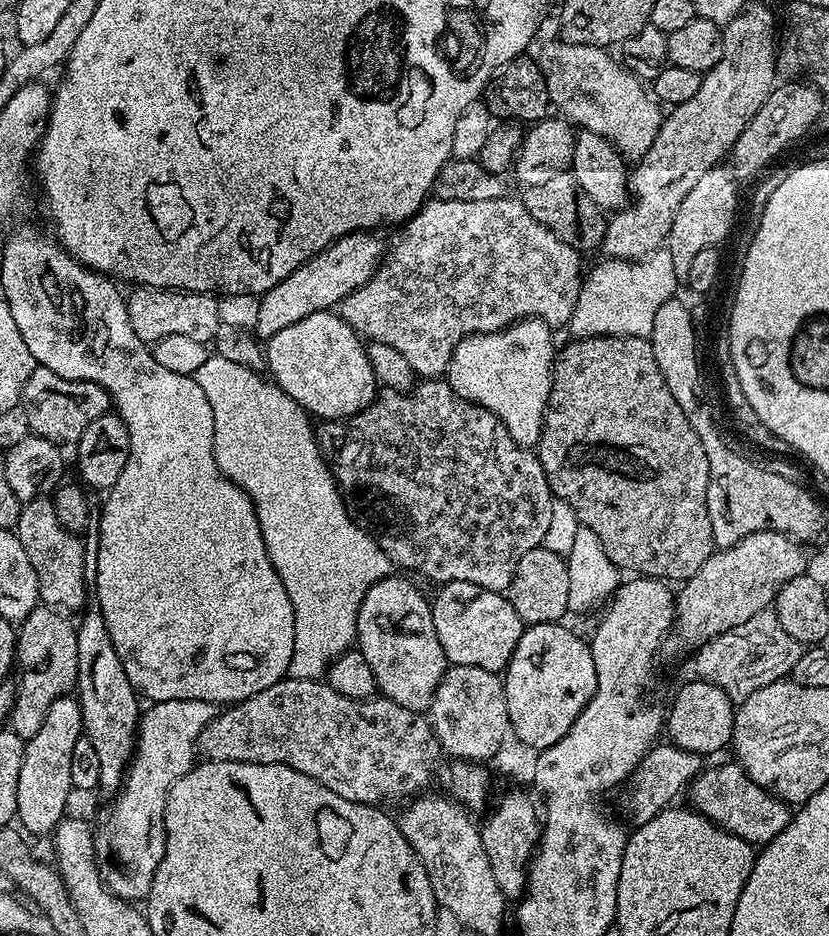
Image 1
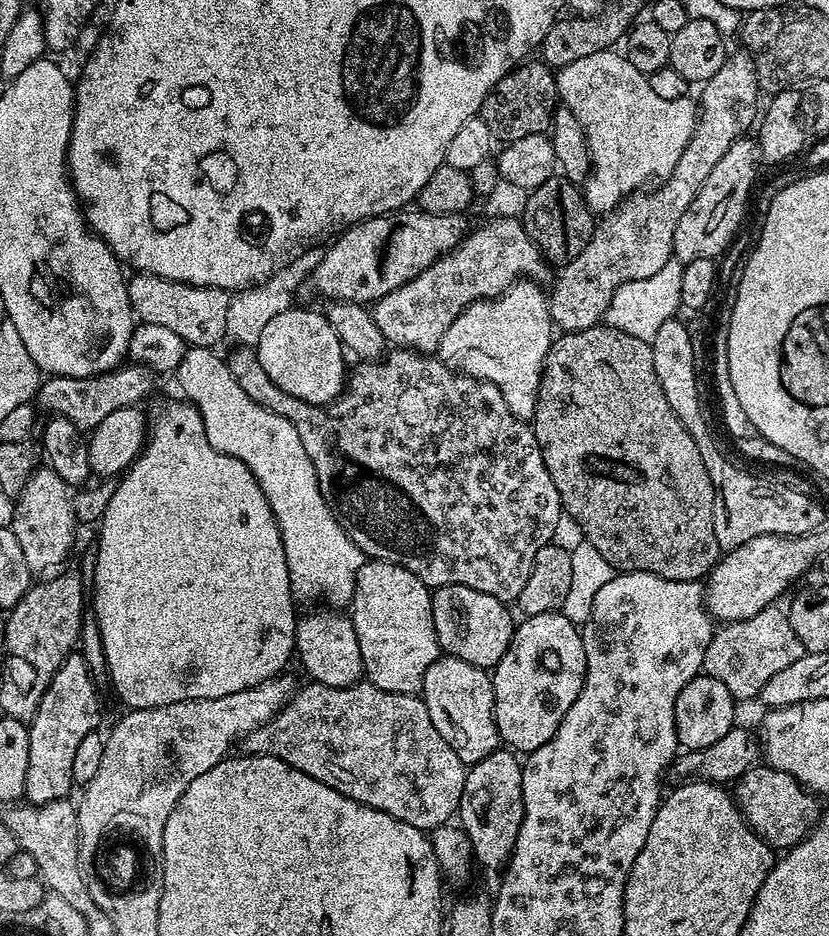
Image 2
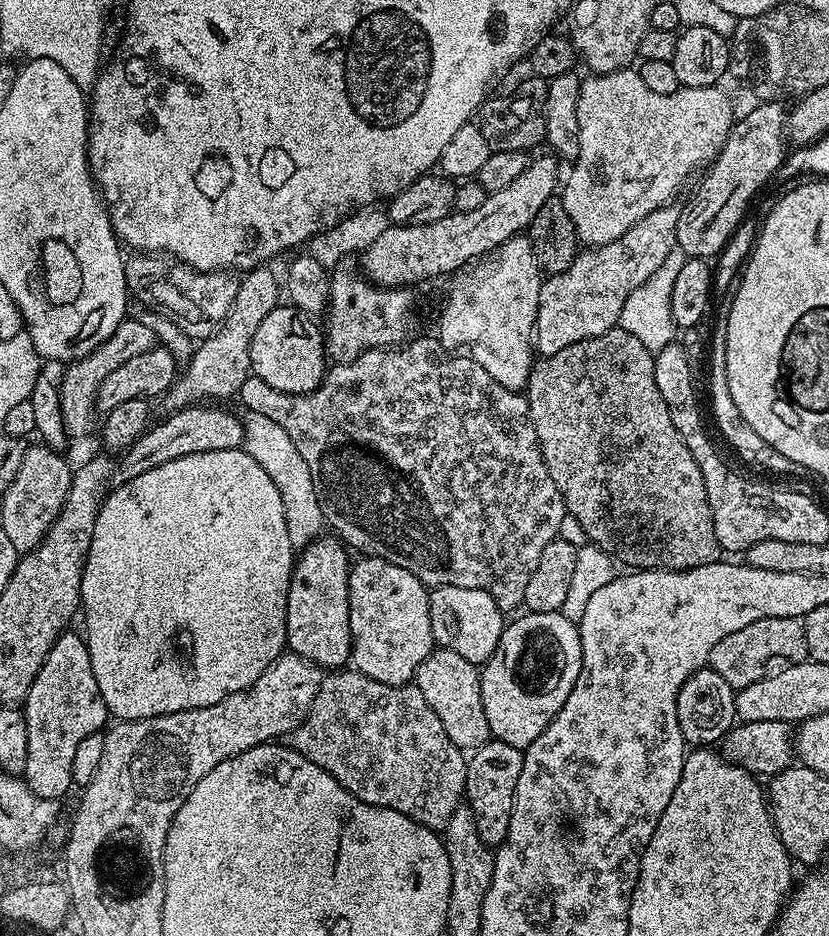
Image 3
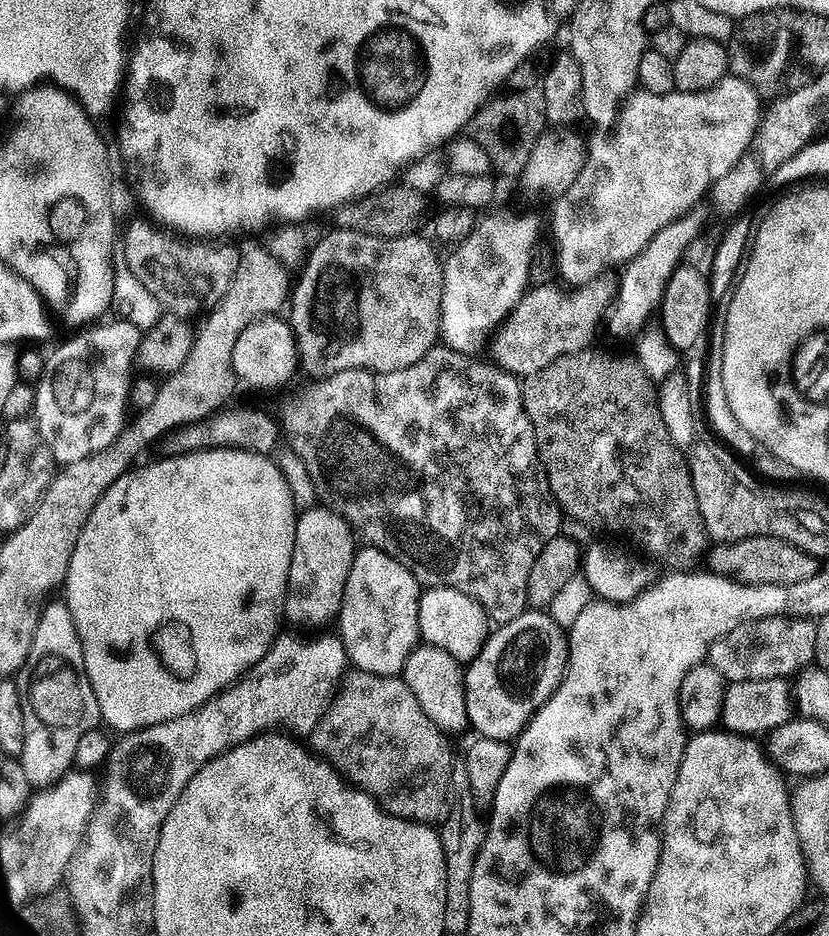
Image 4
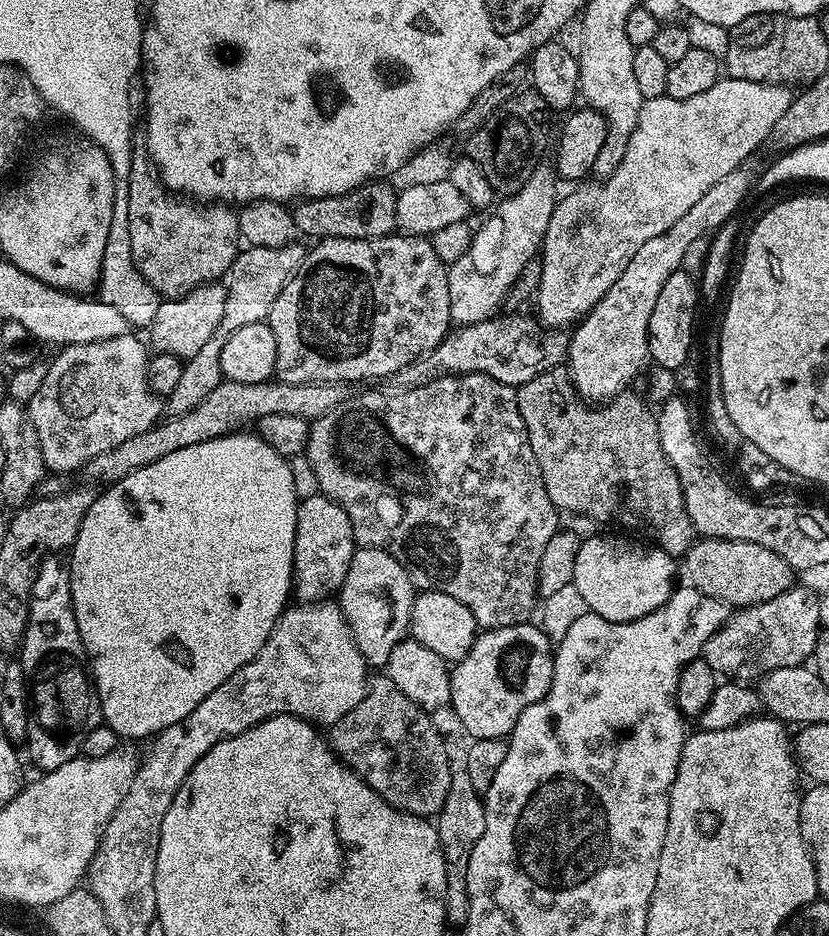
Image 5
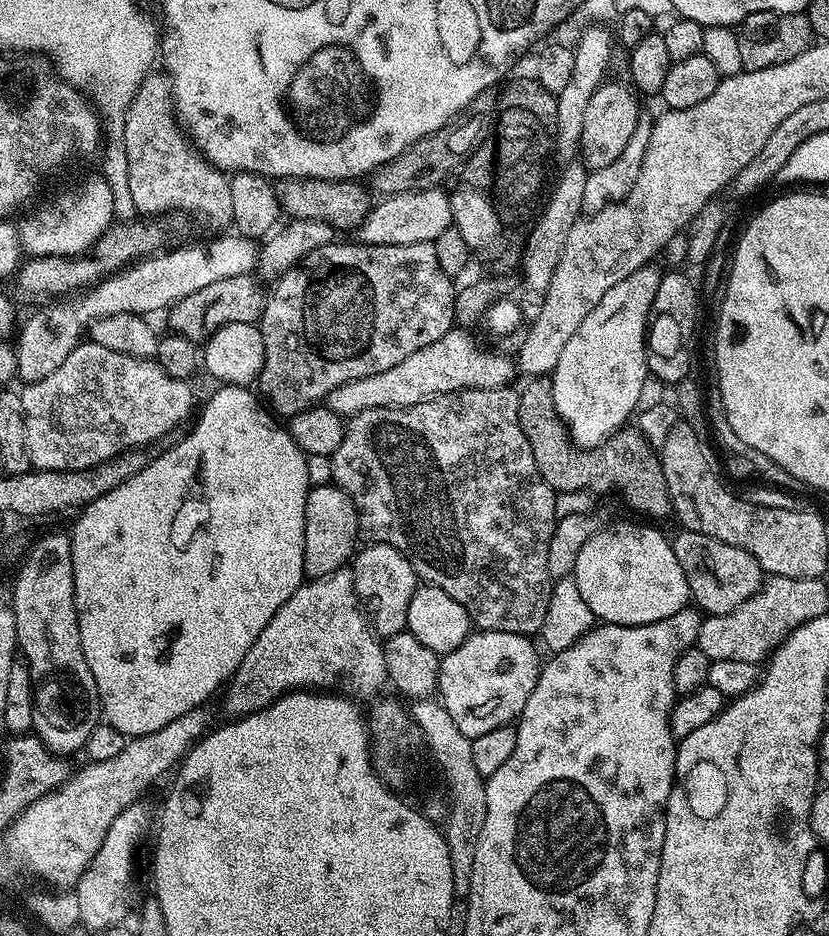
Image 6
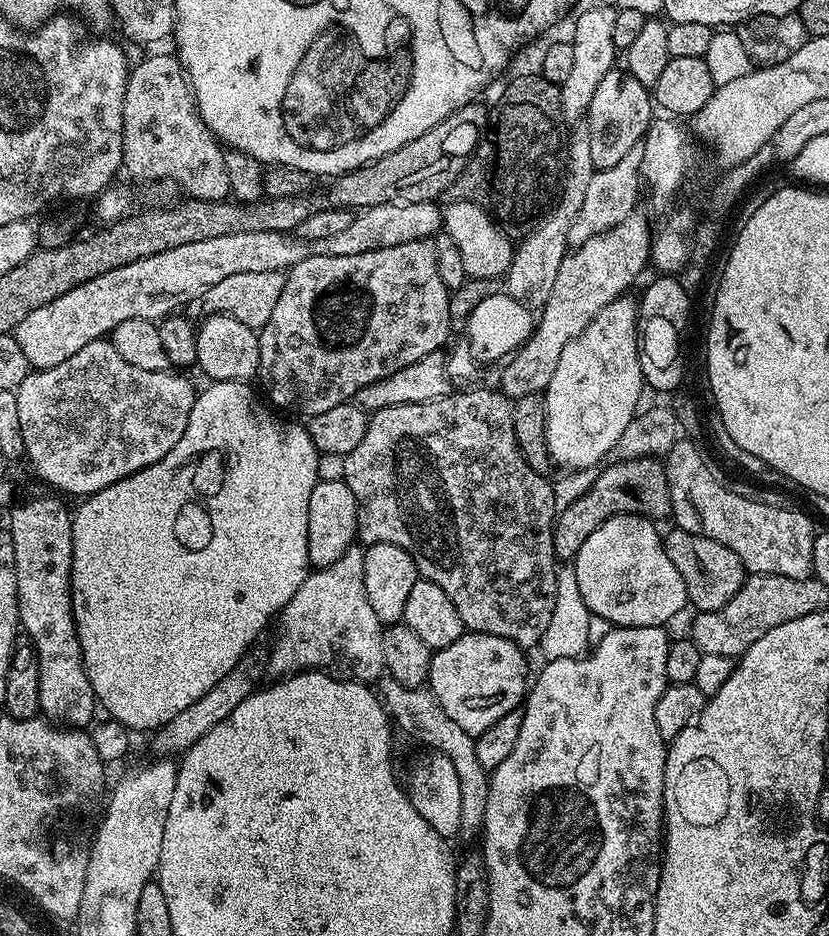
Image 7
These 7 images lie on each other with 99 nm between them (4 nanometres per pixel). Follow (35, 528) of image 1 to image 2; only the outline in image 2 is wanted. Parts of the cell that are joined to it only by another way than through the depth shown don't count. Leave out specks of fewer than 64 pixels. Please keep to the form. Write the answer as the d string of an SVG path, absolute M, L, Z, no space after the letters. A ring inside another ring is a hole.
M41 466L27 480L15 501L16 509L10 527L14 538L18 538L18 546L22 546L22 554L26 554L26 566L30 566L34 574L48 574L59 569L56 567L71 554L76 544L78 521L74 514L72 494L73 489L56 472L49 466Z

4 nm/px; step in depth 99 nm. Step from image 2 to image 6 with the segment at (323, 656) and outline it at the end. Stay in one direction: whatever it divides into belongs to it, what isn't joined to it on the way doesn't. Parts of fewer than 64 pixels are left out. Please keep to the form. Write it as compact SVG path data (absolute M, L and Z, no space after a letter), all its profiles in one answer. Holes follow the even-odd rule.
M331 482L309 487L304 523L305 577L319 578L345 567L357 551L356 536L359 532L360 518L356 507L342 489Z

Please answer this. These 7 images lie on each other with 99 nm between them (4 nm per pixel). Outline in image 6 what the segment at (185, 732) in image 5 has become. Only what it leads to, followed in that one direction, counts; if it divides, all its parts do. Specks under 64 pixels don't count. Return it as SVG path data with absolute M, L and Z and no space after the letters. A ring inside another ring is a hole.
M345 566L334 574L312 578L301 584L281 606L278 614L274 614L274 618L266 622L266 630L262 630L262 634L254 638L254 646L250 646L246 658L242 658L242 666L238 666L223 689L224 712L228 715L225 717L249 716L270 706L275 700L281 700L288 693L301 690L335 689L337 693L357 701L364 700L367 696L376 698L381 695L380 687L387 680L384 645L370 627L369 617L362 611L362 601L356 596L352 585L352 569Z

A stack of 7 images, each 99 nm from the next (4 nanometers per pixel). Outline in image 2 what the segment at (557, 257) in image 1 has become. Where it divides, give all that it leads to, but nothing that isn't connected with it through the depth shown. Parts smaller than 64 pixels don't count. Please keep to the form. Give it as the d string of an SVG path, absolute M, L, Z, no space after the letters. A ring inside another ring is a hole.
M500 216L475 228L476 225L453 252L435 260L413 280L398 286L398 290L375 301L371 314L389 345L413 352L435 353L442 342L442 334L450 330L450 322L458 318L461 310L479 300L501 296L517 280L531 278L544 282L547 278L549 265L519 219Z

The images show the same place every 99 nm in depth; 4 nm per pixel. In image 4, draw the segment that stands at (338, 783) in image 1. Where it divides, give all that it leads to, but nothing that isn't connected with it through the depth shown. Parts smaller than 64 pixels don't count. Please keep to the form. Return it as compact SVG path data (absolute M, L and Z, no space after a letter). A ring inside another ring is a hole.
M359 670L349 671L341 680L339 689L336 695L333 696L328 709L322 714L318 726L314 726L314 730L310 733L311 740L311 751L323 758L327 764L331 764L348 783L353 784L355 788L361 788L370 799L376 801L381 808L385 808L390 814L394 814L403 820L413 820L416 824L427 824L429 826L443 824L450 814L452 809L450 793L452 790L454 757L452 757L452 748L448 745L449 737L438 726L434 726L434 722L430 722L430 718L426 718L426 710L422 710L422 706L418 706L418 698L414 698L414 690L410 690L410 686L406 686L406 682L400 676L379 676L378 674L370 674Z

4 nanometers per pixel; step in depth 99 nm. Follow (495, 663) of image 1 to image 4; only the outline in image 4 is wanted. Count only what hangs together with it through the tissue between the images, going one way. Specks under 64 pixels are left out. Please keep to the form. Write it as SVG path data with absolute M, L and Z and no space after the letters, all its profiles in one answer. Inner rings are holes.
M424 588L420 593L418 626L423 643L446 650L450 658L461 662L475 658L478 650L482 650L482 646L488 641L490 631L490 621L484 607L457 588Z

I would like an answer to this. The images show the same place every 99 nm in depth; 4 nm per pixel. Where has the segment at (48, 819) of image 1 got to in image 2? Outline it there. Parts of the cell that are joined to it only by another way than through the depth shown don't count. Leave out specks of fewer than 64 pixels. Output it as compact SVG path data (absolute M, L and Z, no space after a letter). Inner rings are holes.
M73 654L68 656L62 666L54 674L34 718L28 724L30 734L30 766L26 766L26 790L24 800L37 806L49 804L55 800L63 800L69 795L68 791L74 788L72 783L72 771L74 770L74 754L82 743L86 734L97 731L100 724L100 696L96 693L97 681L89 672L83 655Z

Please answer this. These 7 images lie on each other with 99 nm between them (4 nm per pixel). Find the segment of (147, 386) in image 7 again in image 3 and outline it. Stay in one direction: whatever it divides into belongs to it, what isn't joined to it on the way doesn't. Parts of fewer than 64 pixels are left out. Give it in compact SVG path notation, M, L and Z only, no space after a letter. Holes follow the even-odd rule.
M125 318L85 360L73 360L67 365L64 377L58 380L60 392L62 418L65 419L65 428L69 437L88 436L97 431L98 428L98 409L96 407L96 395L106 378L112 370L118 370L126 362L126 358L134 358L137 354L142 354L150 350L157 343L156 335L150 330L150 326L142 326L134 318ZM97 416L97 420L96 420Z

